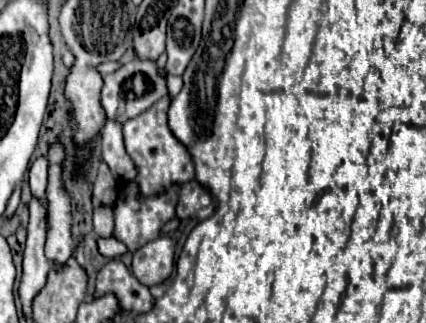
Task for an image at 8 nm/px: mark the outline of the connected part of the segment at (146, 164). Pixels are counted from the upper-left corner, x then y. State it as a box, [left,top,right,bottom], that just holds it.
[124,98,194,196]

